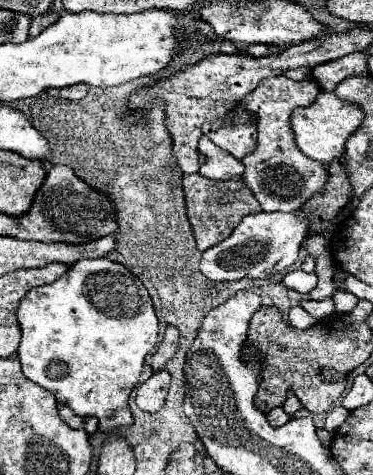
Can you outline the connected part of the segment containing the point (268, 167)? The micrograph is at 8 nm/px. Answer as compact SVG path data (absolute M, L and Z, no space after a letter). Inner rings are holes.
M274 76L266 78L266 82L260 82L258 88L246 94L246 98L242 100L258 116L258 146L250 156L242 160L246 166L244 180L264 212L294 212L304 206L308 198L318 194L328 182L326 164L306 158L306 154L298 150L294 132L290 130L292 110L312 106L318 94L320 86L314 78L294 82L286 76Z

